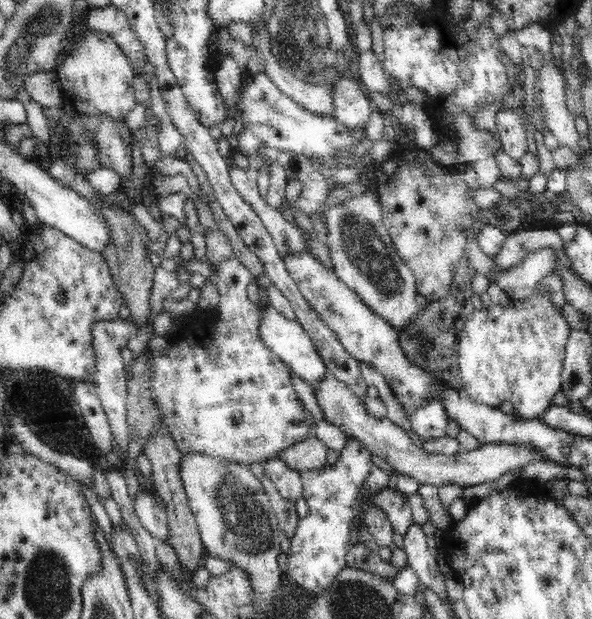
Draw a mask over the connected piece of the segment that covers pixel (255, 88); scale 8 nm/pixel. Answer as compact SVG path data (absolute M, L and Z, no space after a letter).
M264 73L251 74L244 76L244 88L242 97L238 104L238 112L244 114L246 126L258 134L258 138L264 142L264 147L273 152L294 152L304 154L308 159L318 157L326 159L341 152L341 149L352 149L356 147L352 128L337 122L332 117L324 117L308 112L300 107L272 82L272 79Z

